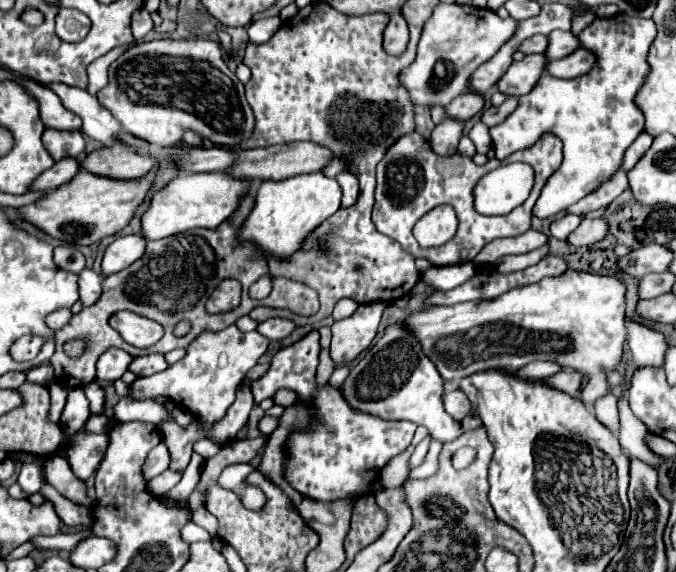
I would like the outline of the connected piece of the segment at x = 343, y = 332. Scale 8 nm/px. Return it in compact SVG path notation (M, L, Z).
M388 302L360 304L354 316L332 324L330 356L336 366L352 362L360 352L364 352L372 344L386 306Z

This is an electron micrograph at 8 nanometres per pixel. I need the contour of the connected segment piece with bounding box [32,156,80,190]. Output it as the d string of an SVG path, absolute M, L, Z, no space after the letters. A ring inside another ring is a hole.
M62 158L58 160L52 168L42 172L38 180L32 184L32 190L56 190L58 186L70 182L80 170L80 160L78 158Z

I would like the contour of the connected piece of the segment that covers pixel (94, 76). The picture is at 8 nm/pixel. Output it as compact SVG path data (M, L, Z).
M123 45L116 47L87 67L89 80L87 90L90 94L96 95L104 86L106 86L106 84L108 84L108 67L131 46L132 45Z

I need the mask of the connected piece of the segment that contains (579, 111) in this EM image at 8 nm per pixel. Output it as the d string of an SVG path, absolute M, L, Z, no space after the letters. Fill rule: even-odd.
M616 14L612 18L596 18L584 32L580 32L582 46L594 50L594 54L598 56L596 66L586 76L568 80L553 77L548 73L543 74L528 96L518 98L518 108L502 124L490 128L492 146L496 150L498 160L504 160L508 154L516 150L532 146L540 138L542 132L556 132L556 136L562 140L564 160L560 168L544 184L542 194L532 210L534 216L550 218L550 216L564 212L568 206L576 204L590 192L598 190L604 182L608 182L622 168L624 152L644 130L644 114L636 106L634 98L638 90L644 86L646 76L652 70L646 58L648 58L648 50L654 38L656 38L656 24L652 18L646 20L646 18L626 16L626 14Z

